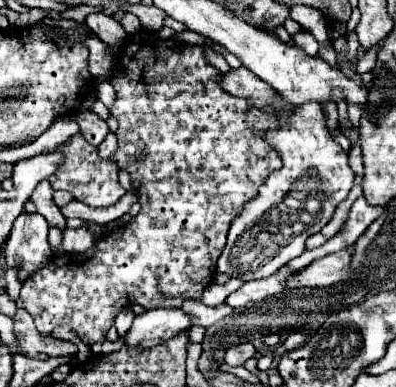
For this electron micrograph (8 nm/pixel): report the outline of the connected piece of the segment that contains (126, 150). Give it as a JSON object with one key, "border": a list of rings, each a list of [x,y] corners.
{"border":[[[139,30],[137,34],[129,36],[123,46],[119,48],[119,54],[117,54],[117,62],[115,62],[115,68],[111,72],[111,86],[115,88],[115,104],[111,106],[111,114],[117,118],[119,122],[119,128],[117,128],[117,150],[111,154],[109,160],[113,160],[117,164],[119,170],[125,170],[129,172],[131,176],[131,184],[133,188],[137,190],[139,194],[139,204],[141,204],[141,210],[139,214],[133,218],[133,222],[129,224],[123,224],[119,226],[117,230],[109,232],[107,236],[103,236],[101,240],[97,240],[93,244],[91,250],[87,250],[85,254],[65,254],[63,260],[59,258],[59,262],[65,262],[63,266],[59,266],[55,262],[55,256],[51,258],[51,262],[47,266],[43,266],[41,270],[37,270],[27,282],[23,282],[21,286],[21,296],[17,300],[17,308],[25,308],[33,320],[35,320],[35,326],[41,334],[49,336],[51,330],[55,326],[71,326],[79,338],[83,340],[83,344],[91,346],[95,342],[103,342],[105,340],[105,334],[107,330],[113,326],[113,320],[115,316],[119,314],[121,308],[125,306],[131,306],[131,304],[139,304],[143,306],[145,310],[151,310],[151,308],[181,308],[181,304],[185,300],[199,300],[201,298],[201,292],[215,280],[215,262],[227,242],[227,232],[229,232],[229,226],[233,222],[233,218],[243,210],[245,202],[249,202],[251,198],[255,198],[257,194],[257,188],[265,182],[265,178],[273,172],[273,170],[279,170],[281,168],[281,156],[275,152],[275,148],[265,140],[265,132],[267,130],[277,130],[279,124],[275,120],[275,116],[269,116],[261,110],[257,110],[255,106],[249,106],[249,102],[245,98],[235,98],[231,96],[229,92],[225,92],[219,84],[219,70],[215,66],[211,66],[205,58],[205,52],[201,46],[191,46],[191,44],[185,44],[185,42],[179,42],[177,38],[167,38],[167,40],[161,40],[157,32],[151,32],[151,30]]]}

